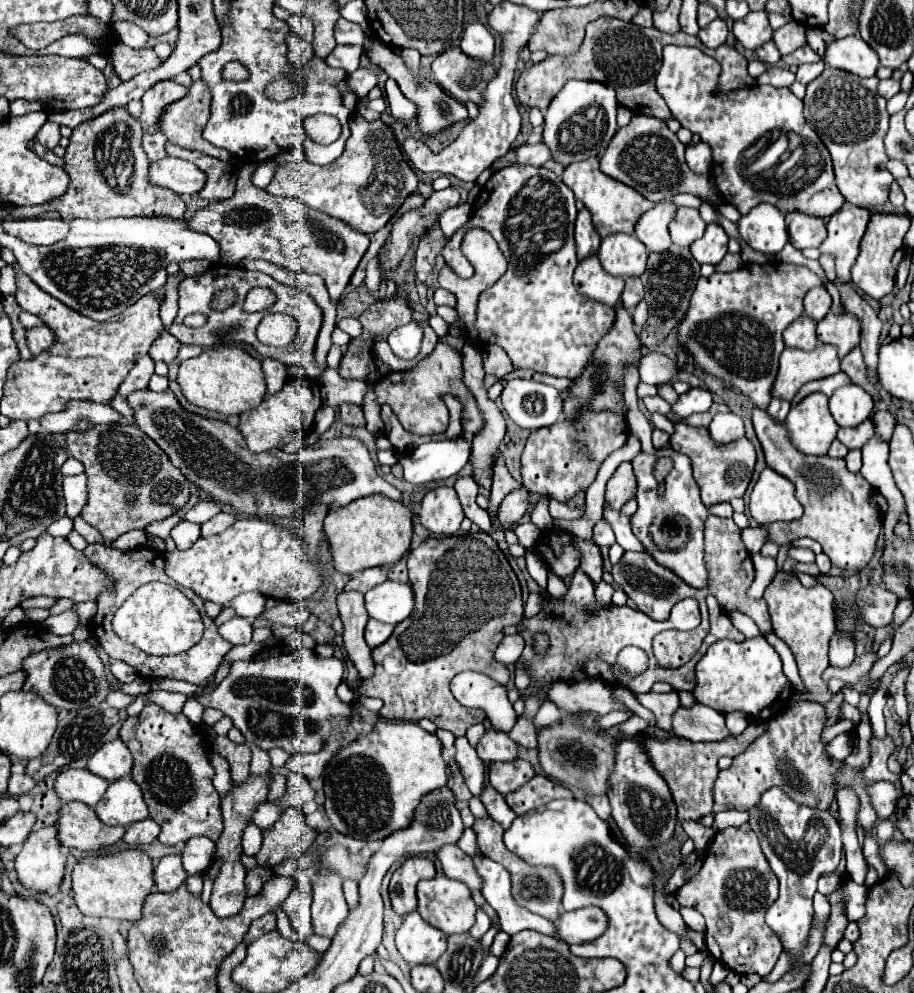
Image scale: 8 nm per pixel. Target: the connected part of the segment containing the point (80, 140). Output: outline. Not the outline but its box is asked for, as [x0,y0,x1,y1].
[12,111,184,219]

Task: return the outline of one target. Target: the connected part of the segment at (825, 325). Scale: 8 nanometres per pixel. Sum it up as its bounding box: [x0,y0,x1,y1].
[818,265,860,357]

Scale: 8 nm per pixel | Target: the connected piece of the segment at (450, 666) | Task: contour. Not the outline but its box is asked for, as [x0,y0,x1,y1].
[356,531,524,737]

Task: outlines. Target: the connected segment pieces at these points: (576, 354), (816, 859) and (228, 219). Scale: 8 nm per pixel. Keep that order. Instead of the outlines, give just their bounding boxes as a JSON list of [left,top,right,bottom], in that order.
[[442,165,614,379],[750,789,842,977],[188,161,370,299]]

